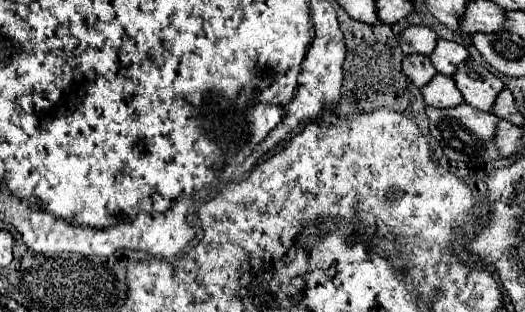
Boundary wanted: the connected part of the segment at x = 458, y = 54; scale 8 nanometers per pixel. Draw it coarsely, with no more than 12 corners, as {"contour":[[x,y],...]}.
{"contour":[[437,40],[431,62],[437,72],[453,76],[469,58],[465,46]]}

